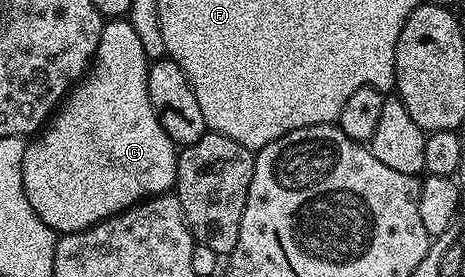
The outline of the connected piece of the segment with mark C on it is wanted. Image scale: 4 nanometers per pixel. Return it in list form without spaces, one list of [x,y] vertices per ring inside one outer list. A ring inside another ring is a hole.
[[[110,18],[101,28],[99,45],[96,53],[93,54],[93,64],[87,74],[72,88],[71,94],[64,100],[60,110],[48,120],[43,133],[38,134],[26,146],[25,156],[23,157],[23,185],[25,186],[25,192],[31,201],[31,209],[35,209],[37,216],[47,226],[53,228],[54,232],[85,231],[93,224],[101,222],[102,219],[107,219],[111,215],[118,215],[120,211],[125,211],[127,208],[132,207],[134,203],[174,190],[177,181],[177,157],[179,151],[174,144],[173,137],[166,133],[164,125],[161,124],[161,116],[153,108],[153,97],[149,86],[150,66],[150,59],[144,53],[142,42],[139,41],[139,36],[135,33],[135,29],[132,28],[128,18]]]

